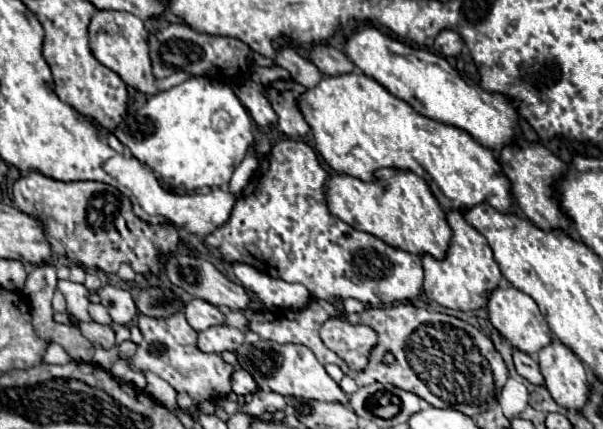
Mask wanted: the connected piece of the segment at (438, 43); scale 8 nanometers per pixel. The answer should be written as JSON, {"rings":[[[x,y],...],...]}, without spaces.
{"rings":[[[445,29],[445,31],[441,31],[441,33],[437,35],[433,49],[435,49],[437,53],[441,53],[443,57],[457,57],[457,55],[461,53],[463,45],[465,45],[465,43],[463,43],[463,39],[461,39],[461,35],[459,35],[457,31]]]}

